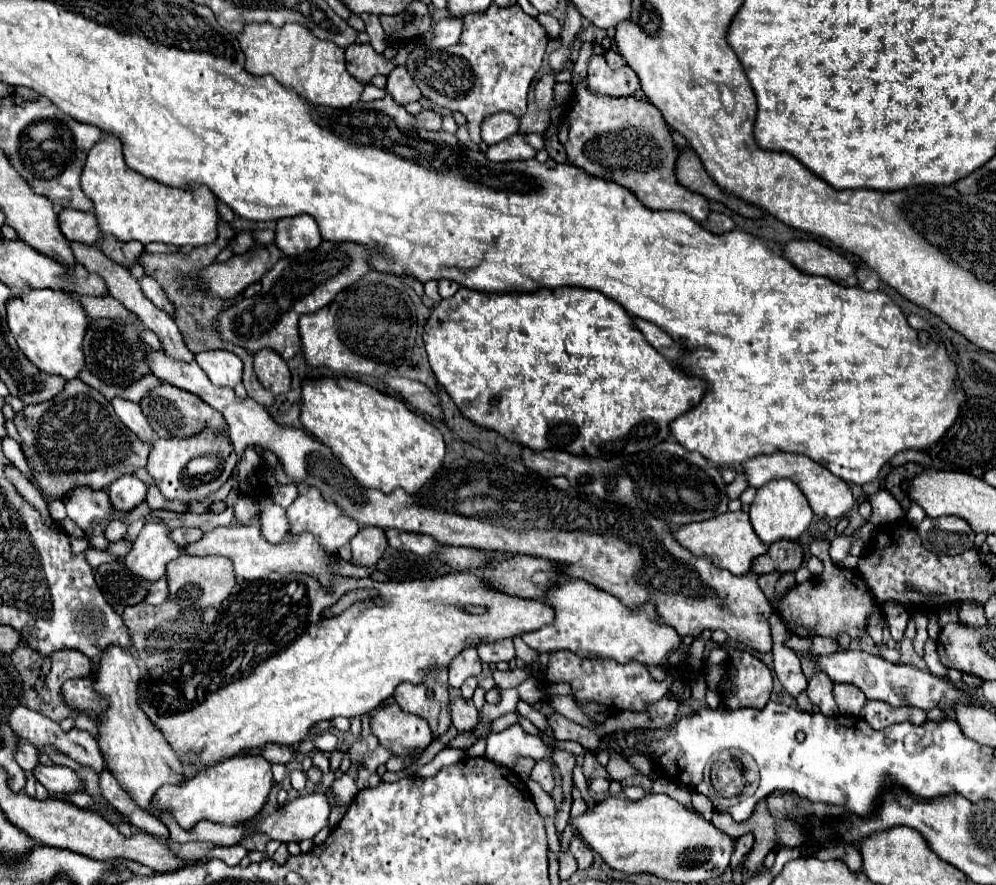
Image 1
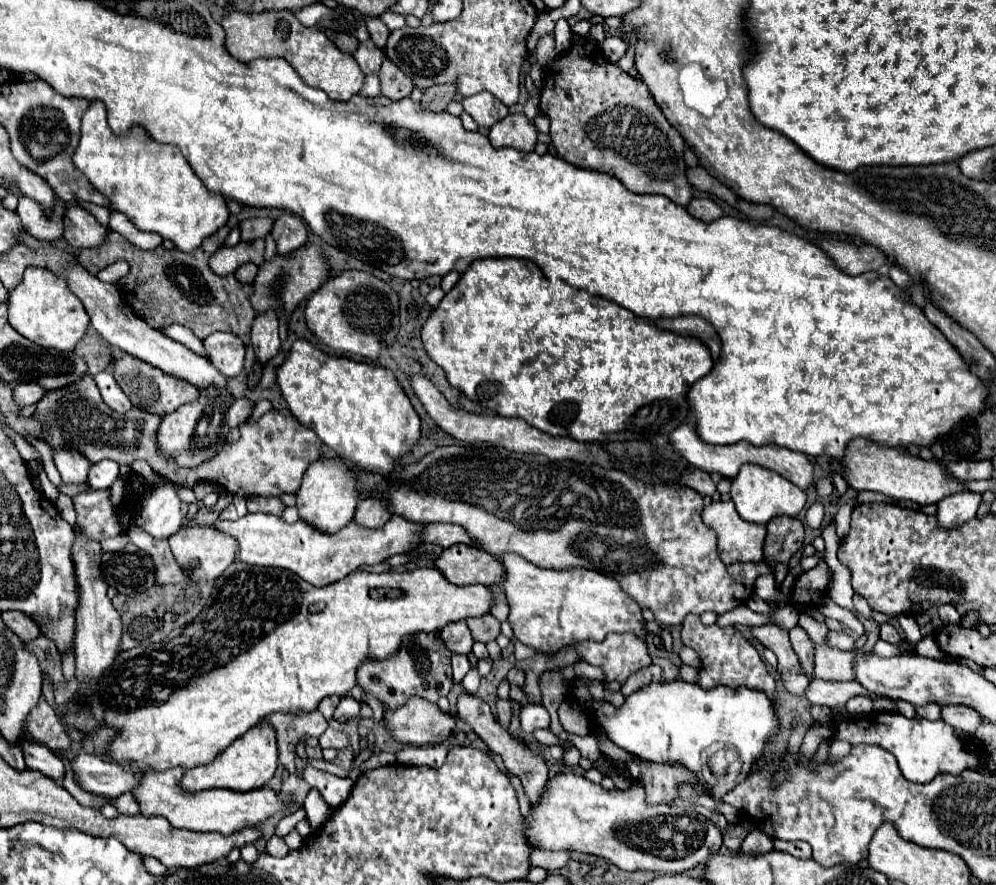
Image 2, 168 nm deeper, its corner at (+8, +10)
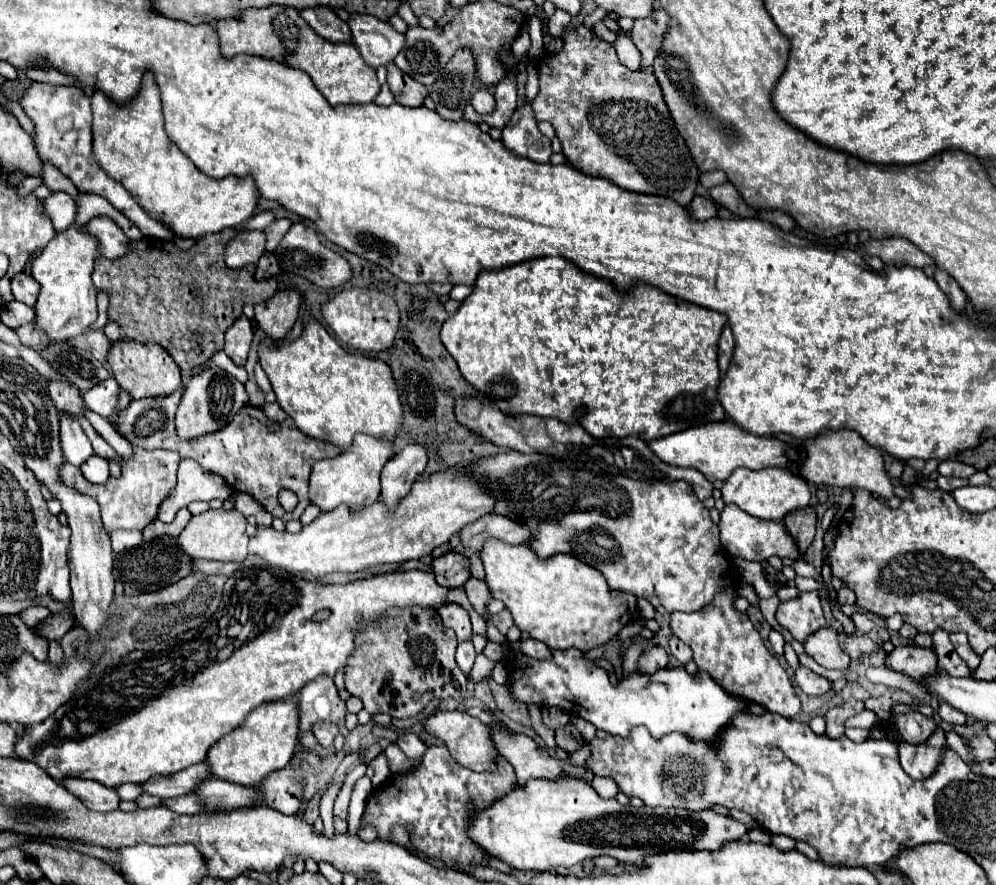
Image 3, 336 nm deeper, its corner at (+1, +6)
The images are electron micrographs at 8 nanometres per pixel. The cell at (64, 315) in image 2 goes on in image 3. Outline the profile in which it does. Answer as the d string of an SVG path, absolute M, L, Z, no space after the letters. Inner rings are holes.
M70 225L66 231L56 233L56 237L44 247L40 257L34 259L32 277L42 287L34 307L36 325L44 329L52 341L66 341L70 337L76 337L84 333L96 319L96 289L90 279L96 257L96 237L84 233L84 229L78 225Z

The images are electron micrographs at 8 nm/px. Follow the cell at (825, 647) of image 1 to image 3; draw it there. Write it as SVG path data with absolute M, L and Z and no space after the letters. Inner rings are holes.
M852 635L852 637L846 637L846 653L852 657L852 659L858 659L862 655L870 655L874 651L878 651L880 645L876 641L872 641L870 637L866 635Z

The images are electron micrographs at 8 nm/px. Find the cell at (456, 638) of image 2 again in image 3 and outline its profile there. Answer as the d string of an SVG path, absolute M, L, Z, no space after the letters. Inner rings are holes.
M448 603L444 609L438 609L438 615L442 617L442 623L450 629L454 629L458 641L468 641L472 639L472 625L470 625L470 615L464 607L458 603Z

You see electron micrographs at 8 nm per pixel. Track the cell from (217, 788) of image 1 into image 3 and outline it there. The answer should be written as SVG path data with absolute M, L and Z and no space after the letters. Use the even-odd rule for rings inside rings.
M298 695L284 697L284 701L268 701L268 705L260 705L260 709L248 713L248 719L244 719L244 725L240 725L240 729L234 729L232 733L228 733L228 737L216 741L206 759L212 775L224 781L252 787L260 783L268 773L282 769L298 747L300 723L296 713L296 697Z

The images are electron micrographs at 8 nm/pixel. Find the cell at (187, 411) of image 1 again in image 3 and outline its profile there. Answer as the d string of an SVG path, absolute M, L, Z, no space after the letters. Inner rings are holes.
M114 341L108 351L108 365L122 389L126 389L134 399L142 397L156 397L156 395L168 395L182 387L182 373L180 367L172 361L168 353L164 353L164 347L160 345L144 345L138 341Z

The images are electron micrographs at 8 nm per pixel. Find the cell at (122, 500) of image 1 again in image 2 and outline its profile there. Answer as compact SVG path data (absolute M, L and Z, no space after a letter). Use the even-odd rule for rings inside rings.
M105 459L105 461L91 465L89 485L93 489L111 489L115 479L119 479L119 463Z

